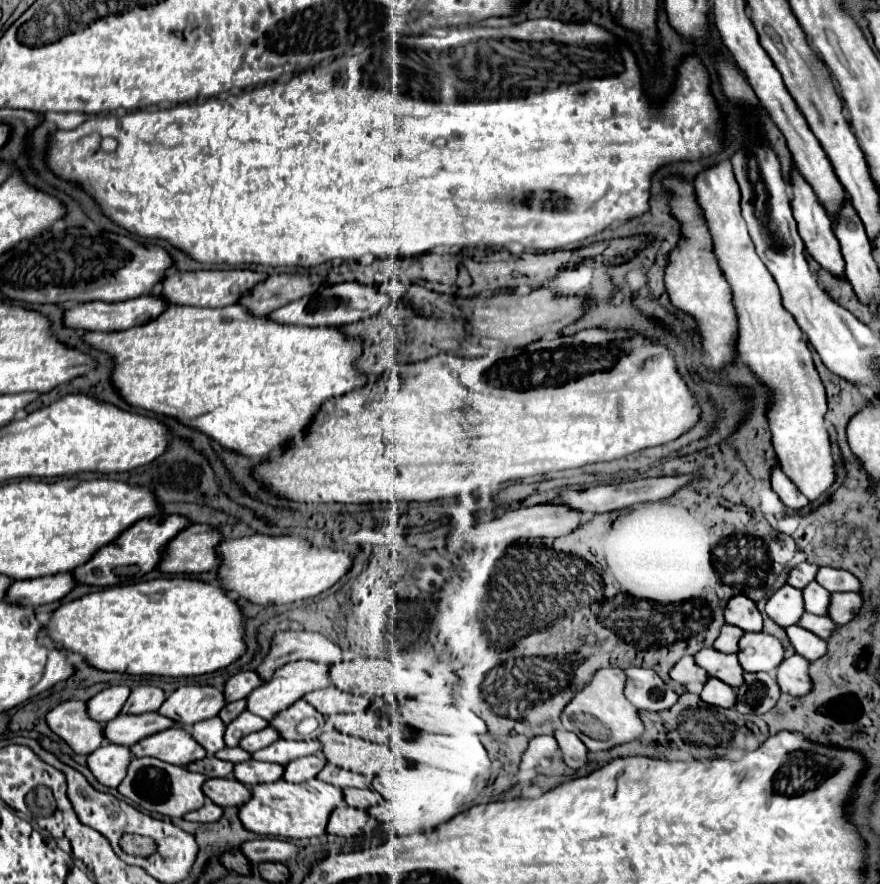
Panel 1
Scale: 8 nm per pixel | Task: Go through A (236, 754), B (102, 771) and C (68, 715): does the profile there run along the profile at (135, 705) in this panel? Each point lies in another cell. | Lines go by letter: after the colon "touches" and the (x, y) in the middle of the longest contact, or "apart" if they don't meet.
A: apart
B: apart
C: apart

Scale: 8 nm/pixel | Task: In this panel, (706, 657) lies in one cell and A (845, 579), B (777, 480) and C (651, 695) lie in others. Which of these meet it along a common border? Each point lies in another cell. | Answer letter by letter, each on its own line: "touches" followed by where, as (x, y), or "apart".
A: apart
B: apart
C: apart

